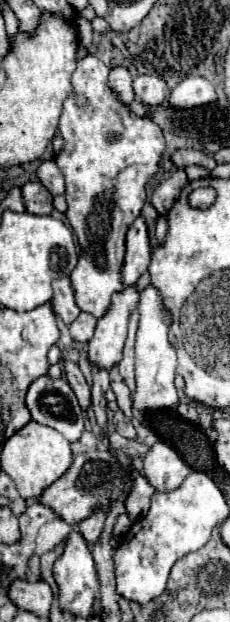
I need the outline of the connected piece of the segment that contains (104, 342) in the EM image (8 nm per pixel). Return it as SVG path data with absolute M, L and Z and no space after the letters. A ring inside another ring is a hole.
M126 287L122 293L116 293L112 307L104 317L98 319L94 337L88 341L88 361L100 371L110 371L122 359L122 347L126 341L128 315L138 305L140 297L136 287Z

